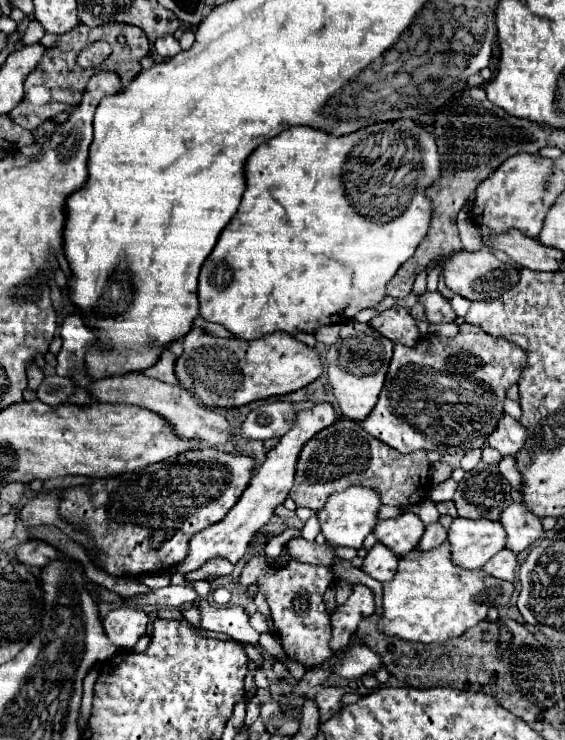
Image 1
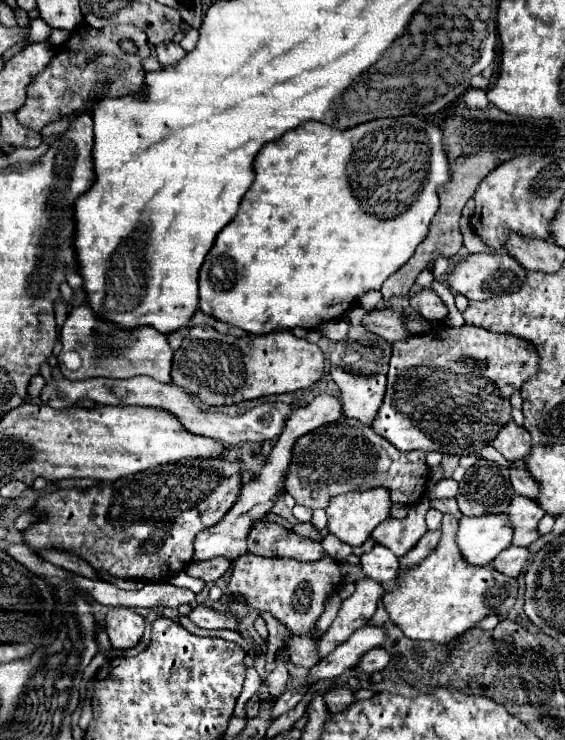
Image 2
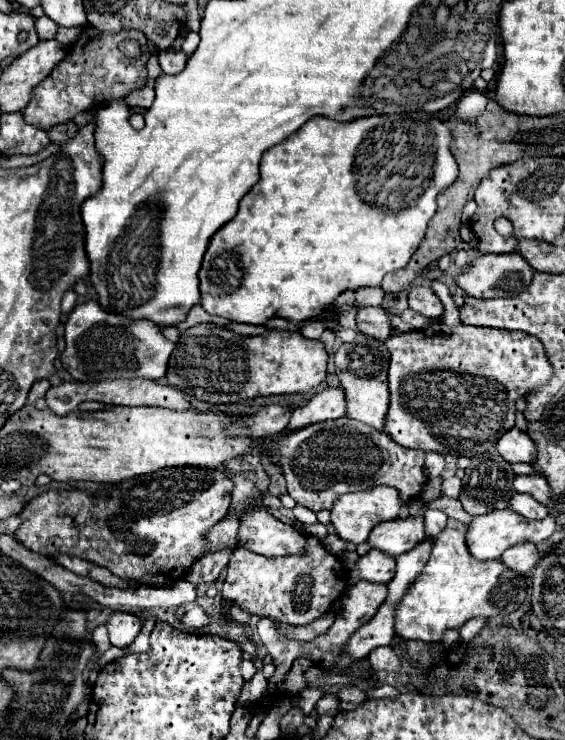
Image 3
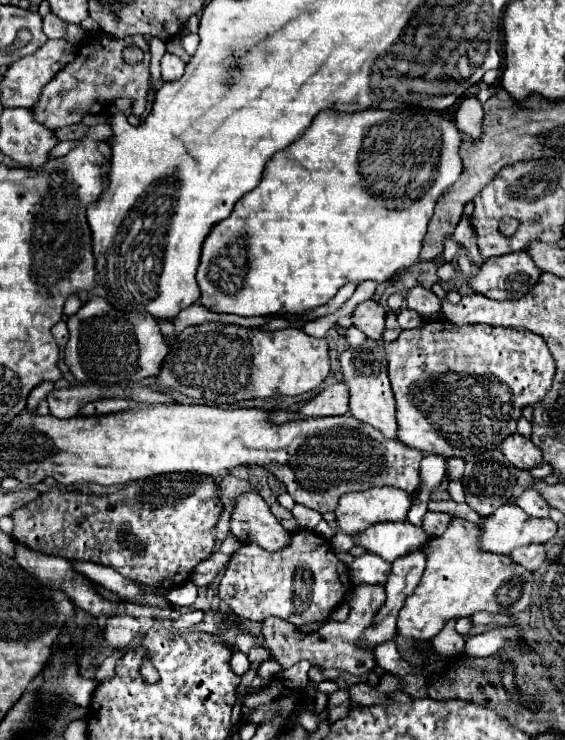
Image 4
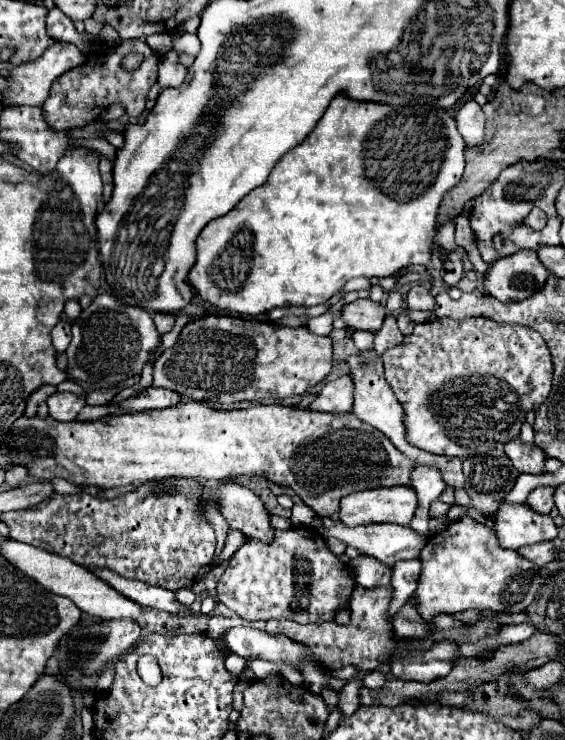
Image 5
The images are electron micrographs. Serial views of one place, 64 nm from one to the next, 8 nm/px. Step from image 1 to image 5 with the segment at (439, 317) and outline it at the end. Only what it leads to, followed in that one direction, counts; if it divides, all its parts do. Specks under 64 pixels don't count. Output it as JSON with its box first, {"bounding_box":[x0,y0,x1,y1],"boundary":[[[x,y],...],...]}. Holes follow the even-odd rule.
{"bounding_box":[406,286,434,310],"boundary":[[[412,286],[406,294],[406,306],[410,310],[432,310],[434,308],[434,296],[424,286]]]}

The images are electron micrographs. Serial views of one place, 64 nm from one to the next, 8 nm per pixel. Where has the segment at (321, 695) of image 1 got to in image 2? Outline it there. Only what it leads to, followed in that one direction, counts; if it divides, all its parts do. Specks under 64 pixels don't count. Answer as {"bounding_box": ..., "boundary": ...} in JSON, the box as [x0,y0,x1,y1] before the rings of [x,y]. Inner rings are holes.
{"bounding_box":[326,686,356,714],"boundary":[[[336,686],[326,694],[326,702],[328,702],[328,710],[334,714],[334,712],[342,712],[344,708],[352,706],[356,698],[354,698],[354,692],[348,690],[346,686]]]}

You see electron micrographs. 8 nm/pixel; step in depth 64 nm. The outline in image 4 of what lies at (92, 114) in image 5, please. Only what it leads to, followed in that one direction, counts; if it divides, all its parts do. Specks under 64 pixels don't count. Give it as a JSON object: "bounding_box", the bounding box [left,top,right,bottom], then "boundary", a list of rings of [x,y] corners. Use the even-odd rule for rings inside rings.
{"bounding_box":[34,32,150,130],"boundary":[[[90,32],[78,46],[78,56],[66,68],[62,68],[52,82],[42,90],[40,102],[34,106],[36,120],[50,130],[58,130],[70,124],[80,124],[84,116],[96,112],[96,104],[104,108],[108,102],[118,98],[132,100],[132,114],[142,116],[146,108],[146,96],[150,90],[150,48],[144,36],[130,36],[126,40],[116,40],[104,36],[104,32]],[[128,46],[138,46],[144,52],[144,60],[136,66],[128,66],[122,58],[122,50]]]}

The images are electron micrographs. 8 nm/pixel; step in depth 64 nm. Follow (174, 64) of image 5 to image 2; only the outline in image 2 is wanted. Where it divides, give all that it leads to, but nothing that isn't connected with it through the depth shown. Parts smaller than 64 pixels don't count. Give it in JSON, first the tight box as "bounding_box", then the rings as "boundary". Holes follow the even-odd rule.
{"bounding_box":[156,42,186,68],"boundary":[[[174,42],[156,46],[156,58],[158,58],[158,62],[160,62],[162,68],[168,68],[168,66],[178,64],[184,56],[186,56],[186,52],[178,44],[174,44]]]}

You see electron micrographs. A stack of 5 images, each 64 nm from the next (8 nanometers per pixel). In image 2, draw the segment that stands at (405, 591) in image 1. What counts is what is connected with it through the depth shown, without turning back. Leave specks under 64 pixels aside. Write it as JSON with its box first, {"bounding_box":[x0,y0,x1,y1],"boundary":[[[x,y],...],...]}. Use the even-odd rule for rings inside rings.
{"bounding_box":[382,514,520,644],"boundary":[[[446,514],[440,544],[420,566],[400,574],[396,586],[382,598],[390,620],[412,640],[448,644],[448,640],[464,634],[484,616],[508,614],[518,600],[520,586],[516,578],[496,572],[492,564],[476,566],[464,562],[460,548],[456,548],[456,528],[458,520]]]}

